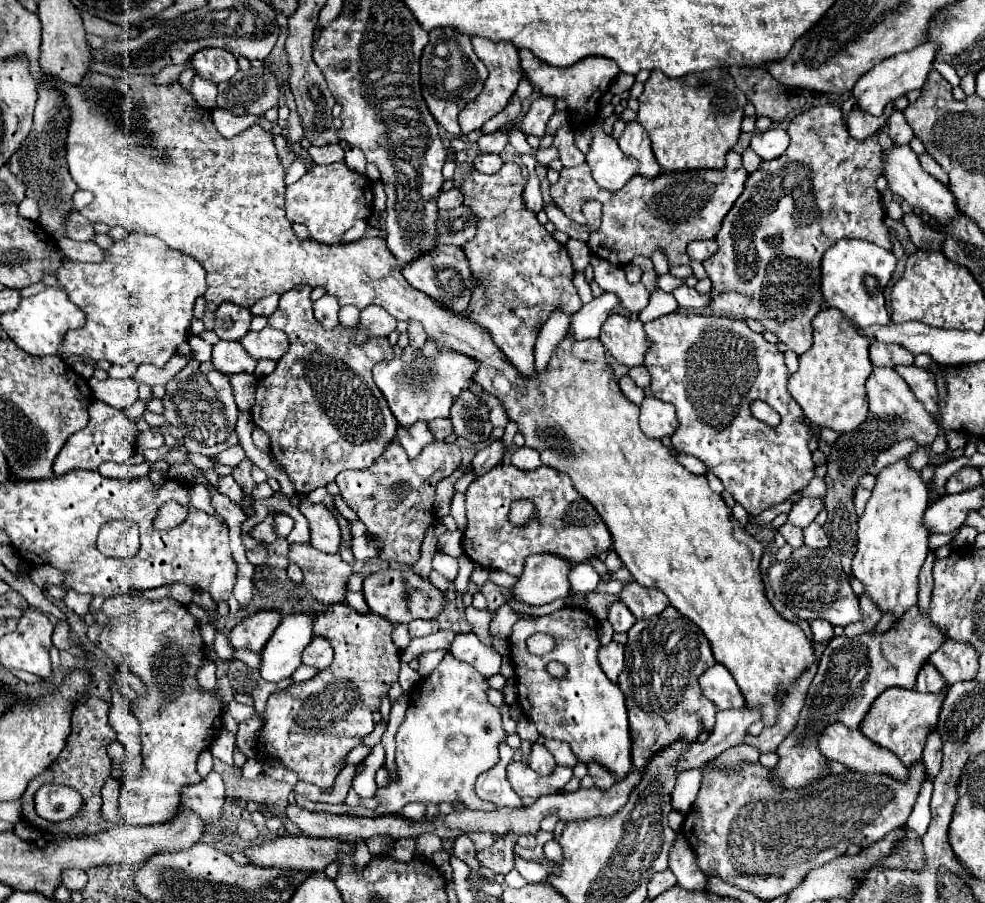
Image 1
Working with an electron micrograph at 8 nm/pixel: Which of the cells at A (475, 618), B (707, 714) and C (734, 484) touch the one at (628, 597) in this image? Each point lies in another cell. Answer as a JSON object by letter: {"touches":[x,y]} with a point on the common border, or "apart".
{"A":"apart","B":{"touches":[654,615]},"C":"apart"}

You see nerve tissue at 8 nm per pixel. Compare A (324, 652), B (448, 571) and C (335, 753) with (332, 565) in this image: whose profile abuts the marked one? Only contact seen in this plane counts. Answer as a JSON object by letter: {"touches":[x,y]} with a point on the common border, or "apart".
{"A":"apart","B":"apart","C":{"touches":[335,603]}}

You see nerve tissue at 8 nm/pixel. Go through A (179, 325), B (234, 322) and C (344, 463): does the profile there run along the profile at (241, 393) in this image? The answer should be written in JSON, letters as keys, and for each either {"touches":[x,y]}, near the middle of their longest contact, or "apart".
{"A":"apart","B":"apart","C":{"touches":[254,395]}}

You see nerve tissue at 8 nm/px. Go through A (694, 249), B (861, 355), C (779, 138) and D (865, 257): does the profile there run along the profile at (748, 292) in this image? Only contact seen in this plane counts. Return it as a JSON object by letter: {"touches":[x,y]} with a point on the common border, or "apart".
{"A":{"touches":[714,252]},"B":{"touches":[811,334]},"C":{"touches":[785,149]},"D":{"touches":[834,244]}}

